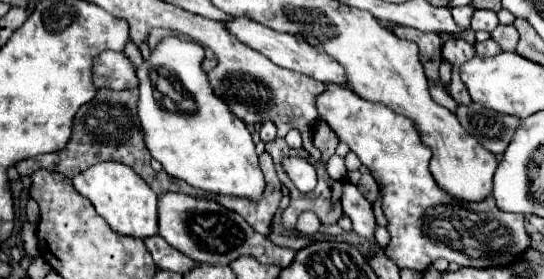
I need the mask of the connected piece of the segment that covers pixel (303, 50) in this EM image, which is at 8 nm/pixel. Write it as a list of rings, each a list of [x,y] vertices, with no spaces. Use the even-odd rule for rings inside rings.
[[[233,16],[229,18],[227,22],[223,22],[223,26],[227,28],[227,32],[231,32],[237,40],[241,40],[243,44],[247,44],[249,48],[261,52],[263,56],[267,56],[271,62],[283,66],[283,68],[289,68],[289,70],[295,70],[295,72],[301,72],[301,74],[307,74],[307,76],[313,76],[315,80],[327,84],[327,82],[335,82],[335,84],[345,84],[345,72],[343,68],[331,60],[331,56],[311,48],[311,44],[303,42],[303,40],[297,40],[295,36],[291,34],[281,34],[281,32],[275,32],[247,16]]]

